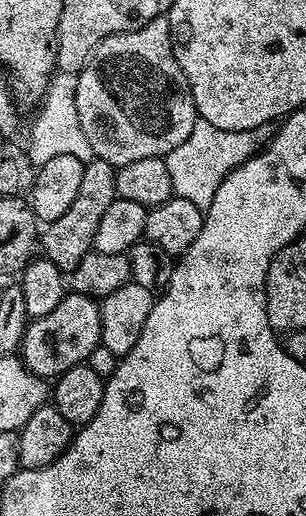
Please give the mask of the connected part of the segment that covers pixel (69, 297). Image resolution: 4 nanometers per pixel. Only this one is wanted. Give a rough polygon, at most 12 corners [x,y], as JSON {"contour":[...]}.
{"contour":[[65,293],[24,330],[24,365],[45,380],[100,345],[100,302]]}

